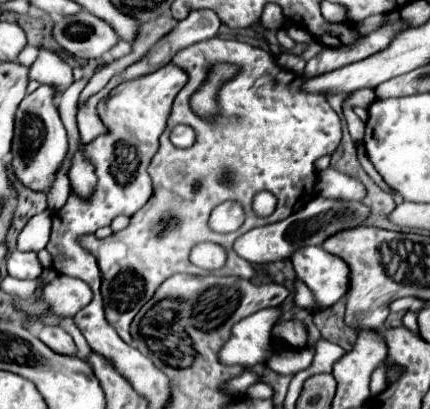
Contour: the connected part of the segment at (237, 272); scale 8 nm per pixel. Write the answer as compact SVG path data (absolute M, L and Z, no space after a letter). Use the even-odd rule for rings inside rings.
M215 36L177 52L171 62L183 68L189 80L173 102L167 130L161 136L161 148L149 164L155 186L153 196L131 216L129 226L121 232L103 240L95 236L85 236L81 240L81 244L97 256L101 268L107 322L127 344L131 344L131 320L169 276L187 272L253 278L255 266L231 252L235 238L251 228L279 222L291 216L297 206L300 210L312 200L317 195L315 162L325 154L333 154L341 142L341 120L327 98L323 94L301 92L299 76L295 76L295 82L283 82L279 76L281 68L267 50L238 39ZM213 62L231 62L241 68L229 84L221 86L221 118L215 120L217 124L205 122L189 108L191 94L201 86ZM177 124L189 124L197 130L197 142L191 148L177 148L169 142L169 134ZM223 176L231 178L229 184L221 182ZM263 190L277 198L277 208L269 218L257 216L251 208L253 196ZM225 200L241 202L247 220L233 234L215 234L209 228L209 216L211 210ZM199 242L217 242L227 248L227 264L213 272L197 268L189 260L189 252Z

